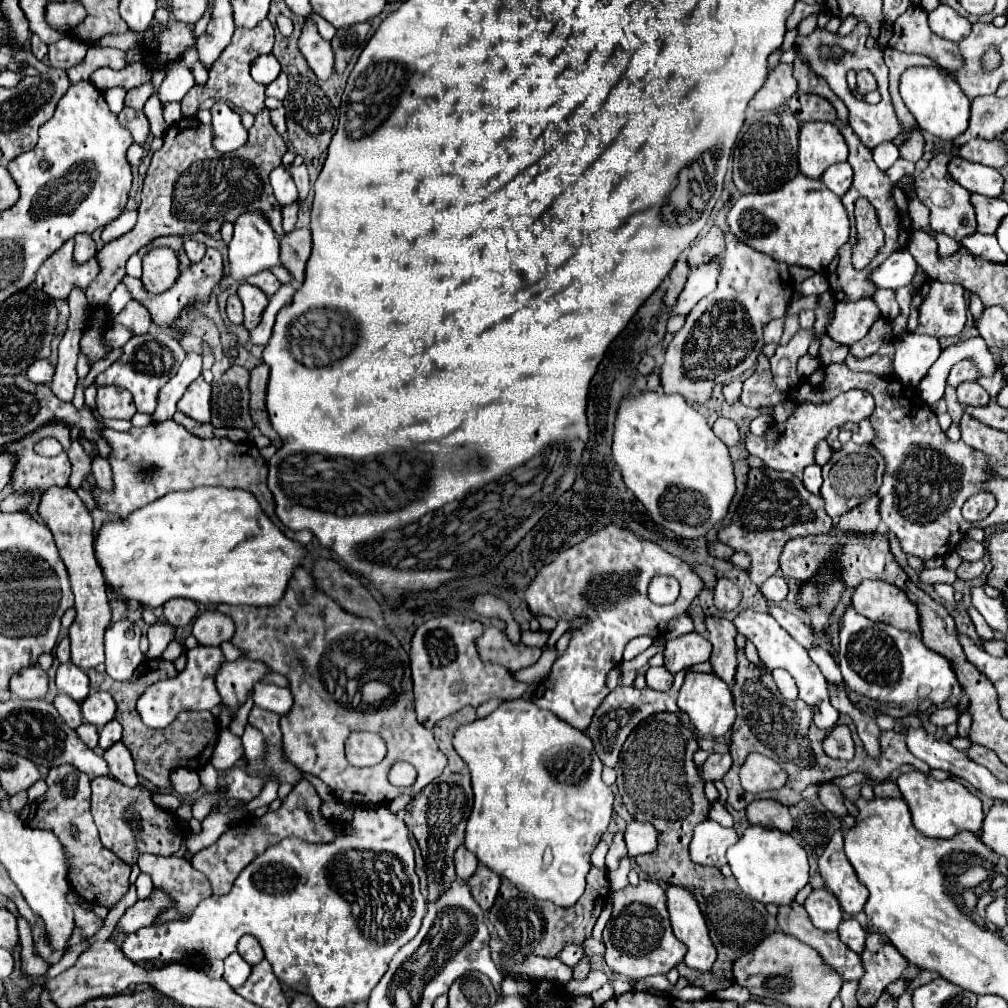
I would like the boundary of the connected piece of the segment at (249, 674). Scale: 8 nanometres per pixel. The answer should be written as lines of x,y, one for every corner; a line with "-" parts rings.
224,661
216,671
216,687
222,701
238,711
238,707
246,701
248,691
266,675
270,669
258,661

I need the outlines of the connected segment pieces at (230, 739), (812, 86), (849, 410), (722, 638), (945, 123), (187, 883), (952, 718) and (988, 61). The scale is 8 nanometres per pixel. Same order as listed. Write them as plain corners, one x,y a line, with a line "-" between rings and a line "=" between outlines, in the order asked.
220,731
218,743
214,747
214,753
212,753
210,763
218,771
226,771
226,769
234,767
240,761
242,755
244,755
244,749
242,749
240,739
234,737
230,731
=
796,57
796,61
794,61
794,77
798,81
798,91
802,91
802,93
814,93
814,95
820,95
820,97
828,99
836,107
838,119
842,123
848,123
848,109
846,109
846,105
830,91
830,87
826,85
826,81
822,81
814,73
810,73
810,69
806,67
804,61
800,61
800,57
=
862,389
840,393
828,403
804,403
792,413
788,421
774,423
762,437
748,433
746,449
750,455
760,457
770,469
788,471
800,477
802,471
814,463
814,447
818,441
828,437
830,429
846,423
860,423
862,419
868,419
872,411
874,411
874,397
=
706,617
708,639
714,645
712,649
712,669
714,673
724,679
730,687
734,685
734,669
736,669
736,627
720,617
=
910,67
900,77
900,95
922,131
928,131
942,141
954,141
968,129
970,99
950,75
934,67
=
142,855
138,859
138,867
140,867
140,871
144,871
144,873
148,873
152,877
154,887
160,887
166,893
170,893
172,899
178,905
178,911
166,911
166,913
162,913
162,917
158,917
156,923
166,923
166,921
172,921
172,919
180,919
182,913
192,913
202,899
206,899
206,897
212,895
210,883
206,881
206,877
202,873
198,873
190,865
190,861
186,861
182,857
174,857
174,855
170,855
170,857
162,857
162,855
=
956,707
942,708
936,710
929,717
929,721
937,726
946,726
955,723
958,720
=
988,49
982,55
982,67
984,67
984,71
994,71
996,67
1000,67
1000,63
1002,63
1002,57
1000,57
1000,53
996,49

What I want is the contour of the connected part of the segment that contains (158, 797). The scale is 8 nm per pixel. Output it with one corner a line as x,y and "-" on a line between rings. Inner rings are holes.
152,793
154,795
154,801
158,803
158,805
164,805
168,811
176,811
178,809
178,805
180,805
180,799
176,797
176,795
162,795
162,793

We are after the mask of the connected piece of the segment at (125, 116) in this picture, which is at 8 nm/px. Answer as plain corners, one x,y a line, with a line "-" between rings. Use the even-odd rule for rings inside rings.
124,107
122,113
118,113
118,121
122,127
126,127
132,133
134,143
144,145
148,133
150,133
150,125
148,125
148,119
144,117
142,111
134,111
130,107

